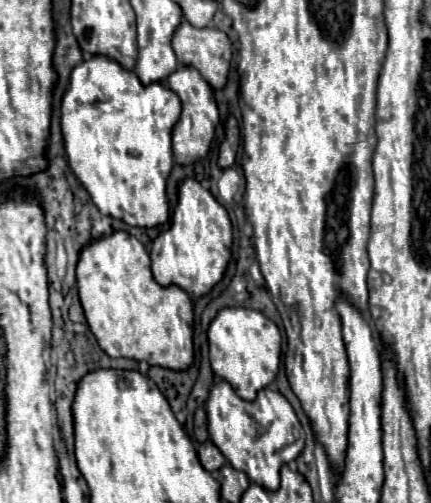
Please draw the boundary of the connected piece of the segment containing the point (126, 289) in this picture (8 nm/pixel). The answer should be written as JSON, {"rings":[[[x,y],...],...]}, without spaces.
{"rings":[[[125,231],[85,247],[77,265],[79,299],[99,347],[113,359],[125,357],[187,371],[193,363],[193,303],[181,287],[161,287],[151,275],[149,253]]]}

